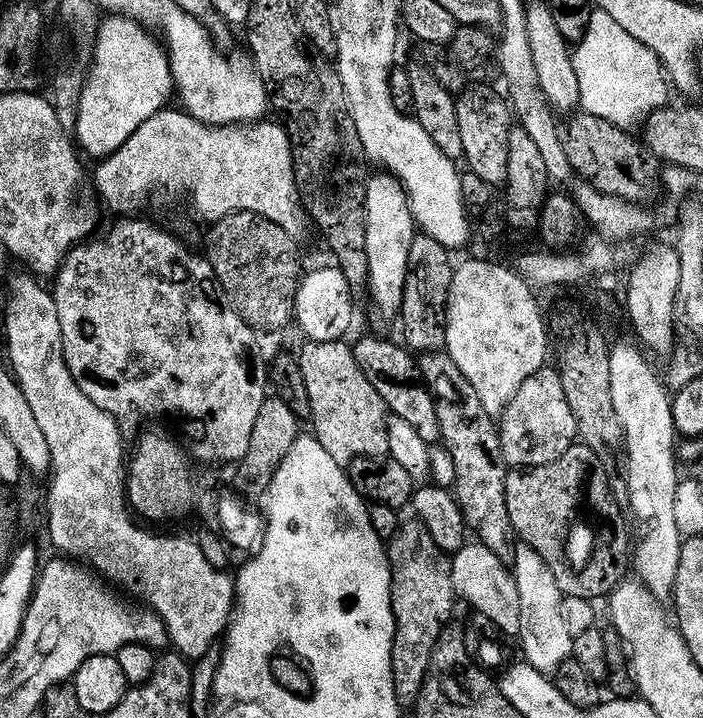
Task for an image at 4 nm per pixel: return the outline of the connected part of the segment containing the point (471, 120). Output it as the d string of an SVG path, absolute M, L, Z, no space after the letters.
M487 83L476 84L456 96L458 134L462 138L462 160L467 171L478 174L489 186L500 186L506 178L508 135L514 127L514 117L508 104Z

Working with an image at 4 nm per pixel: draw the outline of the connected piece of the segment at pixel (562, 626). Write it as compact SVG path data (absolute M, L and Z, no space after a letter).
M523 542L516 544L516 556L510 565L512 577L516 579L521 606L521 626L518 643L524 651L522 660L545 674L555 674L572 656L572 635L562 618L562 602L565 595L558 590L550 566L534 549Z

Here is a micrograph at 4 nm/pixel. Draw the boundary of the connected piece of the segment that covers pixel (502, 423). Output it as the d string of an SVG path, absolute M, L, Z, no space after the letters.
M555 367L540 368L508 400L504 411L498 416L500 449L504 455L505 465L516 470L542 466L546 462L554 462L558 454L566 454L566 450L577 439L576 419L570 410L570 402L566 402L566 394L562 391L562 378Z

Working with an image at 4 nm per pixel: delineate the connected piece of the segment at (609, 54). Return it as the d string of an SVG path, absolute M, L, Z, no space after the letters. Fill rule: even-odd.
M597 8L593 9L592 11L590 22L587 23L587 28L584 31L583 38L577 41L577 44L573 49L572 65L574 66L575 78L576 80L578 80L579 107L583 111L588 112L589 114L596 117L604 118L604 120L608 120L608 122L616 126L621 126L623 128L631 127L630 124L634 123L636 120L638 122L639 119L641 119L642 117L649 115L655 110L665 107L669 103L668 90L670 91L670 86L665 75L665 71L660 65L660 61L655 53L649 50L649 48L646 47L644 44L640 43L640 41L636 40L636 38L630 36L630 34L628 34L626 30L621 28L621 26L618 26L618 24L616 24L616 21L614 21L611 16L606 14L606 12Z

